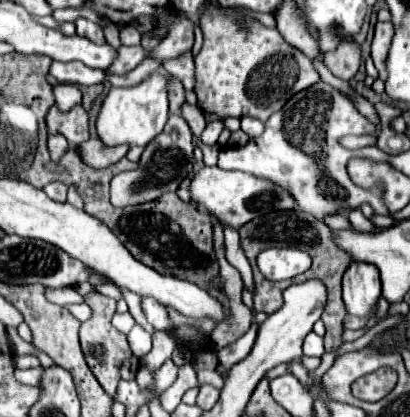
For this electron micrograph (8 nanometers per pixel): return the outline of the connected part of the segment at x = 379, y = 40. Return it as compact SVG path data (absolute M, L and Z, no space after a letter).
M378 22L374 32L374 42L372 42L372 60L382 80L386 80L386 58L388 58L392 38L394 38L392 22Z

